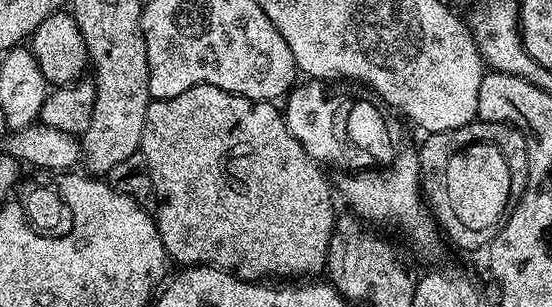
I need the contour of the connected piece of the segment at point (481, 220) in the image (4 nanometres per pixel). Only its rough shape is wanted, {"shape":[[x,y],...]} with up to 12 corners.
{"shape":[[468,144],[442,169],[454,226],[499,229],[510,206],[501,151]]}

